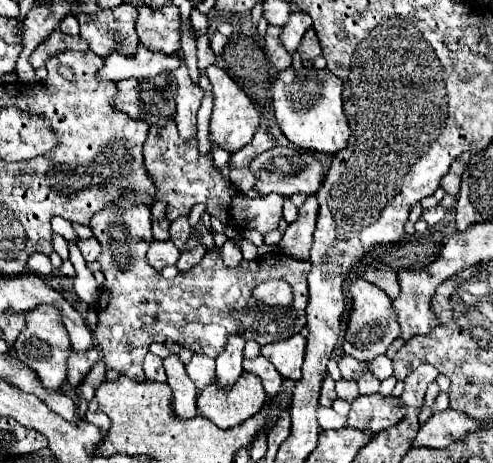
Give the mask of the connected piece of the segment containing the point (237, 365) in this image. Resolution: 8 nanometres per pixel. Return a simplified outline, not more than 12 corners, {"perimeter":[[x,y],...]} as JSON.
{"perimeter":[[241,336],[217,356],[217,384],[229,390],[243,374]]}

